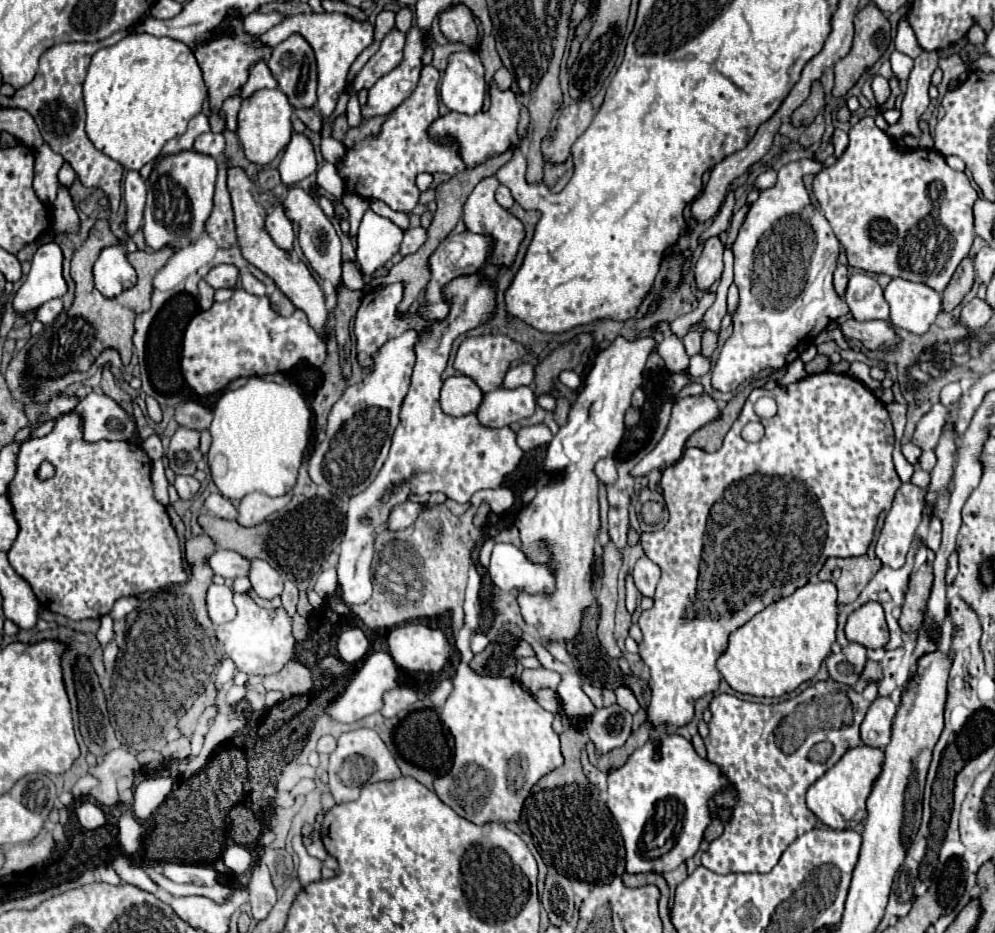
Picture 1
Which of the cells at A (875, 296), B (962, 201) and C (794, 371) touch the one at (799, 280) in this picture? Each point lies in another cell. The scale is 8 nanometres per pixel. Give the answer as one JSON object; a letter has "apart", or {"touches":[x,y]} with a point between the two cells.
{"A":{"touches":[846,304]},"B":{"touches":[831,227]},"C":{"touches":[793,361]}}

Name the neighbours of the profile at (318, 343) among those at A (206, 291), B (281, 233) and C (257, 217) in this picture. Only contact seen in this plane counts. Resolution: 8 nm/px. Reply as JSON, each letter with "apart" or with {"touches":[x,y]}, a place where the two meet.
{"A":{"touches":[208,307]},"B":"apart","C":{"touches":[311,324]}}

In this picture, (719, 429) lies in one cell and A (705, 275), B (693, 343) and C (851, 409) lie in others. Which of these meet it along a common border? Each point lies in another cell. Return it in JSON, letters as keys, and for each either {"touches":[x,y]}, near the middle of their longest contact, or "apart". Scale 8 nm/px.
{"A":"apart","B":"apart","C":{"touches":[725,434]}}

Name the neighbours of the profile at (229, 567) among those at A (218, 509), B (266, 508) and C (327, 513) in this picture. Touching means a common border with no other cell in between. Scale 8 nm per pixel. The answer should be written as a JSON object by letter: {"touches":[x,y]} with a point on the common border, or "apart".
{"A":"apart","B":"apart","C":{"touches":[234,551]}}

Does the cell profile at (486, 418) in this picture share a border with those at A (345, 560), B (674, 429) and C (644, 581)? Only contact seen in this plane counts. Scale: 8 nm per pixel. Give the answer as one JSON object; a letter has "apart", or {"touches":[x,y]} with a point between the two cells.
{"A":{"touches":[489,426]},"B":"apart","C":"apart"}

